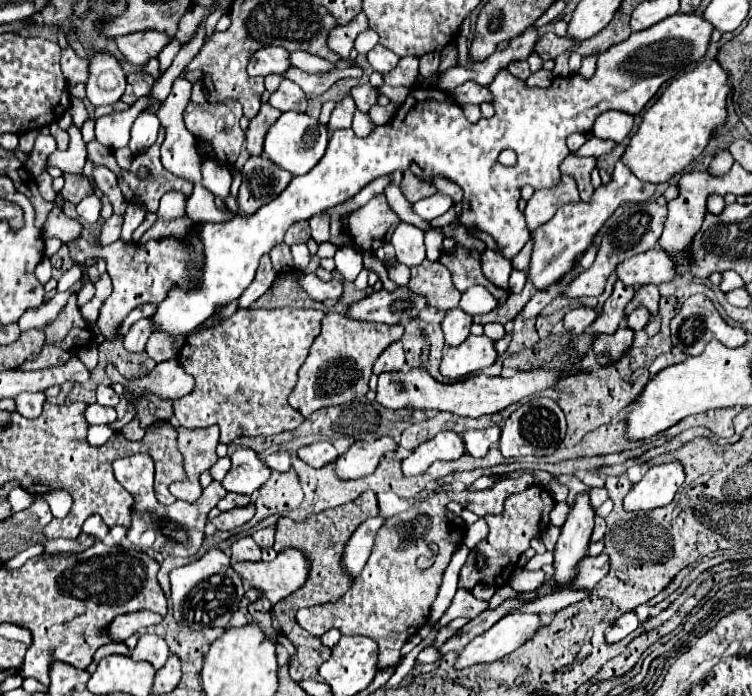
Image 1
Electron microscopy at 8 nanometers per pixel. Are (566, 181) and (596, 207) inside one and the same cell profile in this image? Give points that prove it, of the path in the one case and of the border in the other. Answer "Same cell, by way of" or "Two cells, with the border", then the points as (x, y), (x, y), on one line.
Two cells, with the border (531, 231), (538, 229), (539, 226), (551, 220), (563, 204), (580, 201)

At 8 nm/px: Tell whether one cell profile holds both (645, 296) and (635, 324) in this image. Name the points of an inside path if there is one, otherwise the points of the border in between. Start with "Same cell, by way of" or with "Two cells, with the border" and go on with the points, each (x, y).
Two cells, with the border (626, 315), (632, 314), (637, 308), (643, 307), (644, 309), (647, 309), (650, 312), (650, 315), (652, 317)

